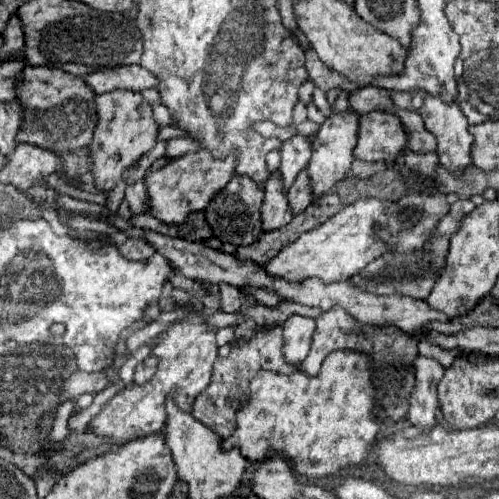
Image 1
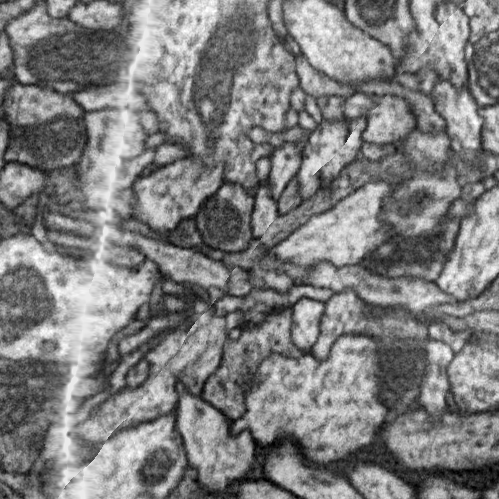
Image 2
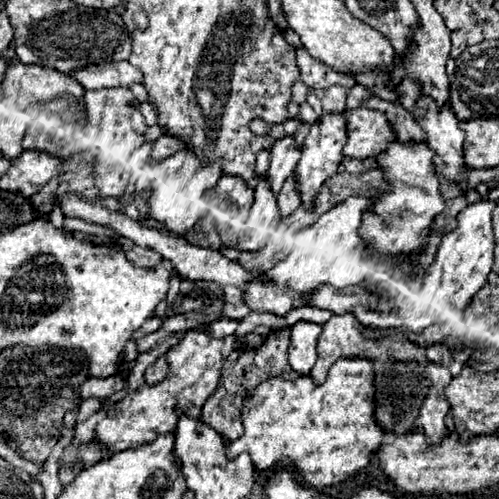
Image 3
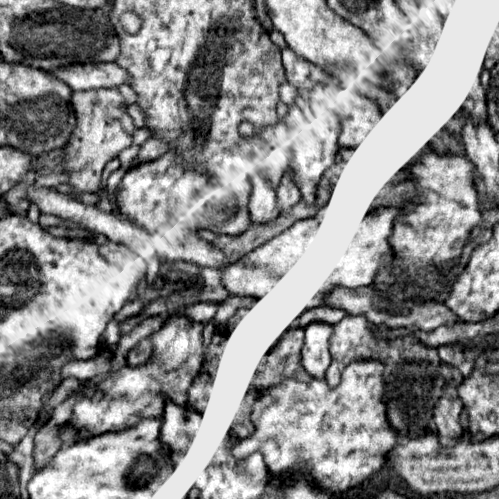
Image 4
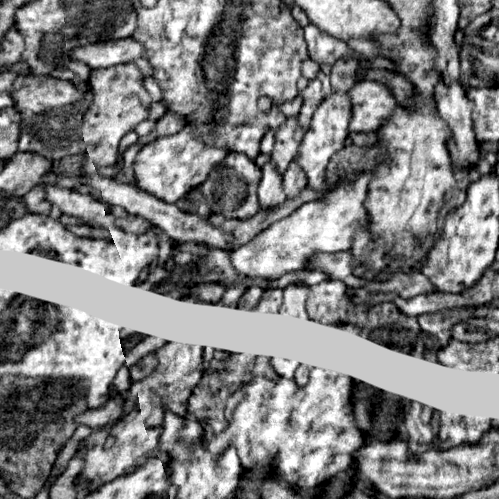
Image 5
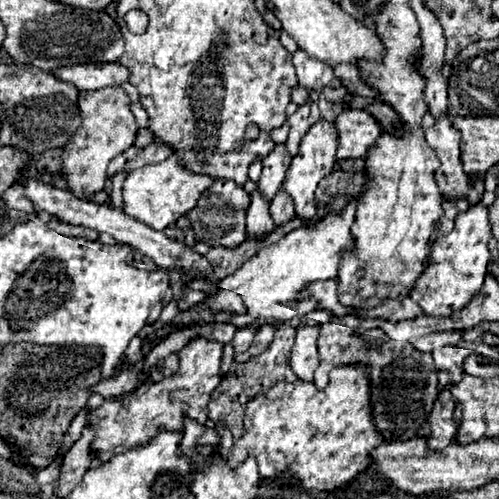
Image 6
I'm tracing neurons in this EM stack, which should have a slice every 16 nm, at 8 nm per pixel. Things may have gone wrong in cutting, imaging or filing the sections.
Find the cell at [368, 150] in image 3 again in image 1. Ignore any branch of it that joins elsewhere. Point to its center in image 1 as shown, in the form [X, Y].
[381, 137]

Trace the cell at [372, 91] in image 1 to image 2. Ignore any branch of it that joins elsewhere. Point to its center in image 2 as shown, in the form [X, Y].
[358, 103]

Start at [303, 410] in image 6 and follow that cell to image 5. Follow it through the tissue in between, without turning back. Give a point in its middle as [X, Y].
[305, 436]

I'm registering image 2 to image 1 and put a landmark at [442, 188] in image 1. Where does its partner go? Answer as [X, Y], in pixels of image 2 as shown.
[452, 170]

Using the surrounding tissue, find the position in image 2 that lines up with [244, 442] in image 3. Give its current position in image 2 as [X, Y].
[246, 420]

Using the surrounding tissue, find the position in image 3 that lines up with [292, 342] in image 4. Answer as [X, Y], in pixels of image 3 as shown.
[278, 342]

